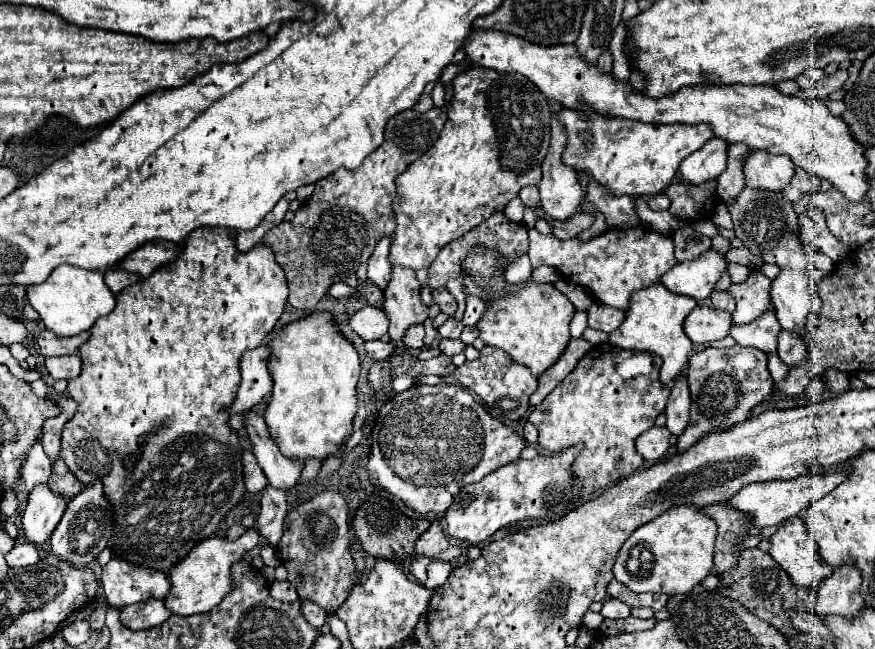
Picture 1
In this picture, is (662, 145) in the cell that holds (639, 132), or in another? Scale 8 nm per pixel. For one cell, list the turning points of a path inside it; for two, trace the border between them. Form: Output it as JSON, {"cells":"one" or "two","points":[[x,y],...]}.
{"cells":"one","points":[[652,139]]}

